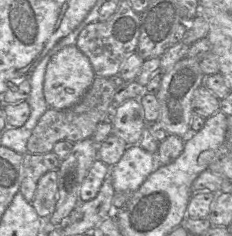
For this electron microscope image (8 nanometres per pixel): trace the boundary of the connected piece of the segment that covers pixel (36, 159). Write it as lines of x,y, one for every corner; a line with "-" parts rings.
52,151
44,154
26,153
23,156
19,191
28,203
34,199
40,177
48,171
58,171
60,163

